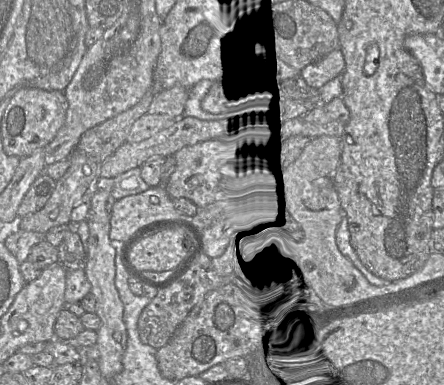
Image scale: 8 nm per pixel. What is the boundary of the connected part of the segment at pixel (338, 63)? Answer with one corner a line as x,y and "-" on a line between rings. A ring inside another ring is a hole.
340,49
333,50
318,61
305,66
298,77
308,86
319,89
330,80
341,75
345,69
344,56

